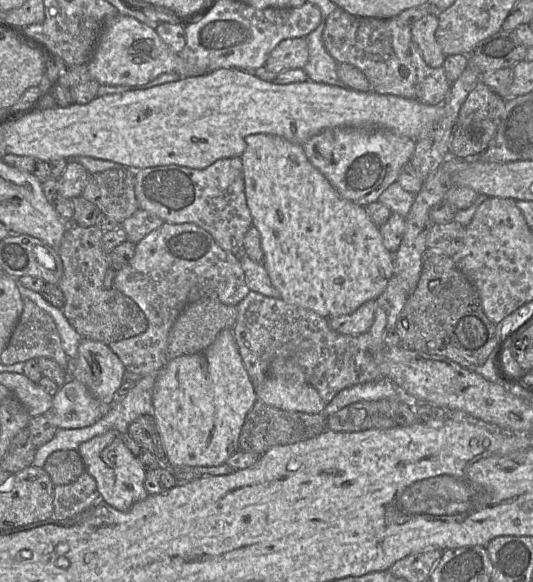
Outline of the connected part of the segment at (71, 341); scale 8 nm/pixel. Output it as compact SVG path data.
M18 280L16 287L22 298L29 298L53 318L60 335L63 350L70 360L75 360L79 344L83 340L83 337L70 325L62 310L48 303L40 293L24 287Z

